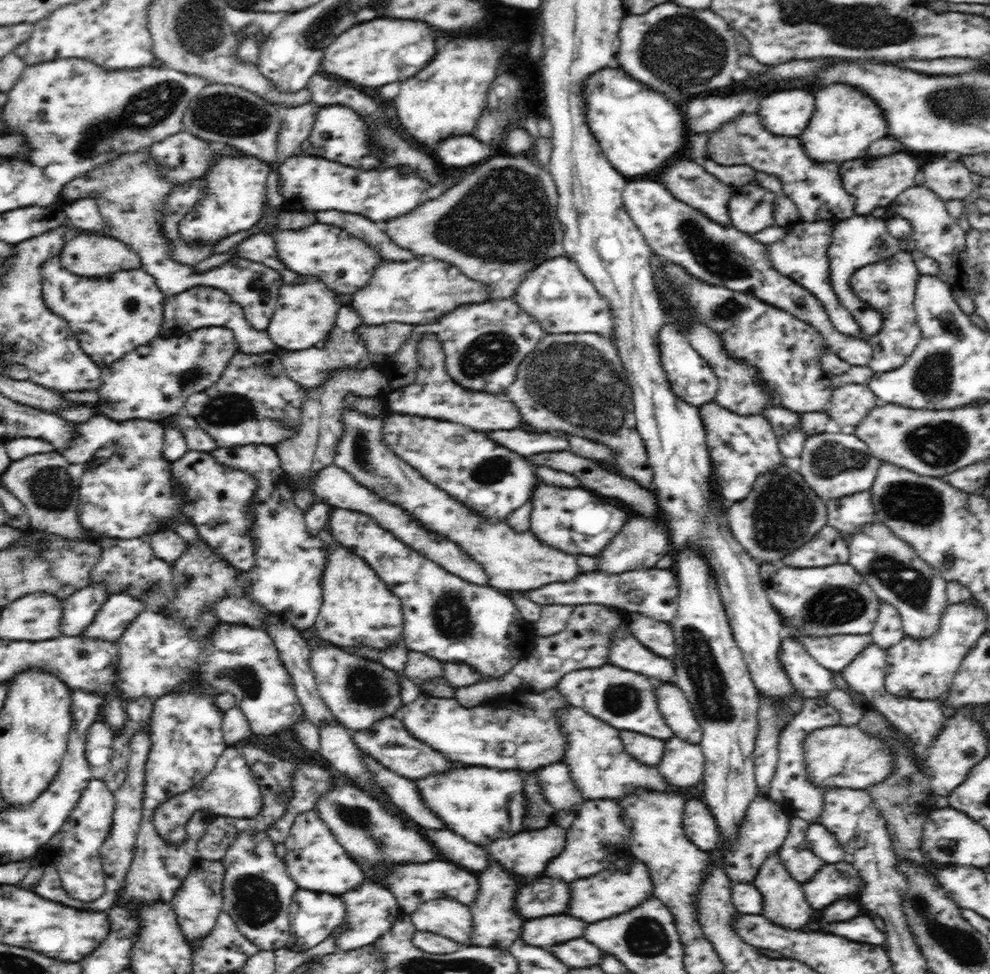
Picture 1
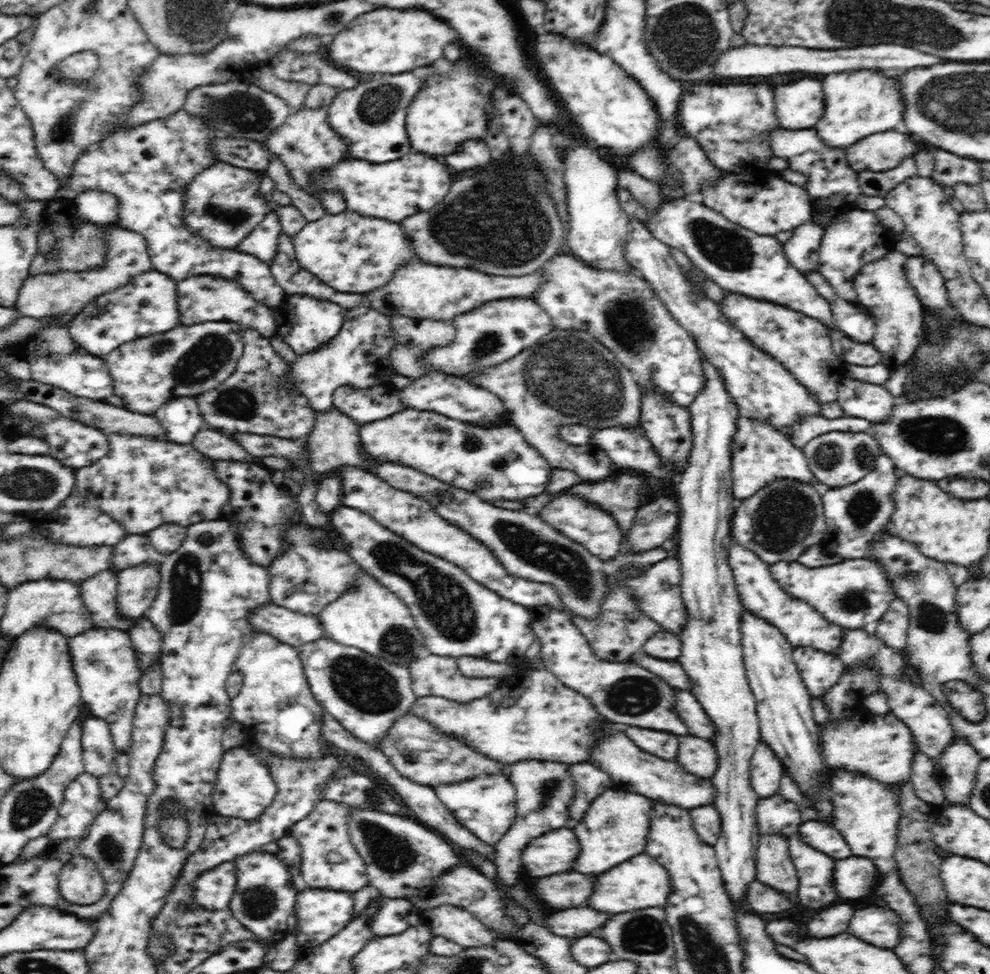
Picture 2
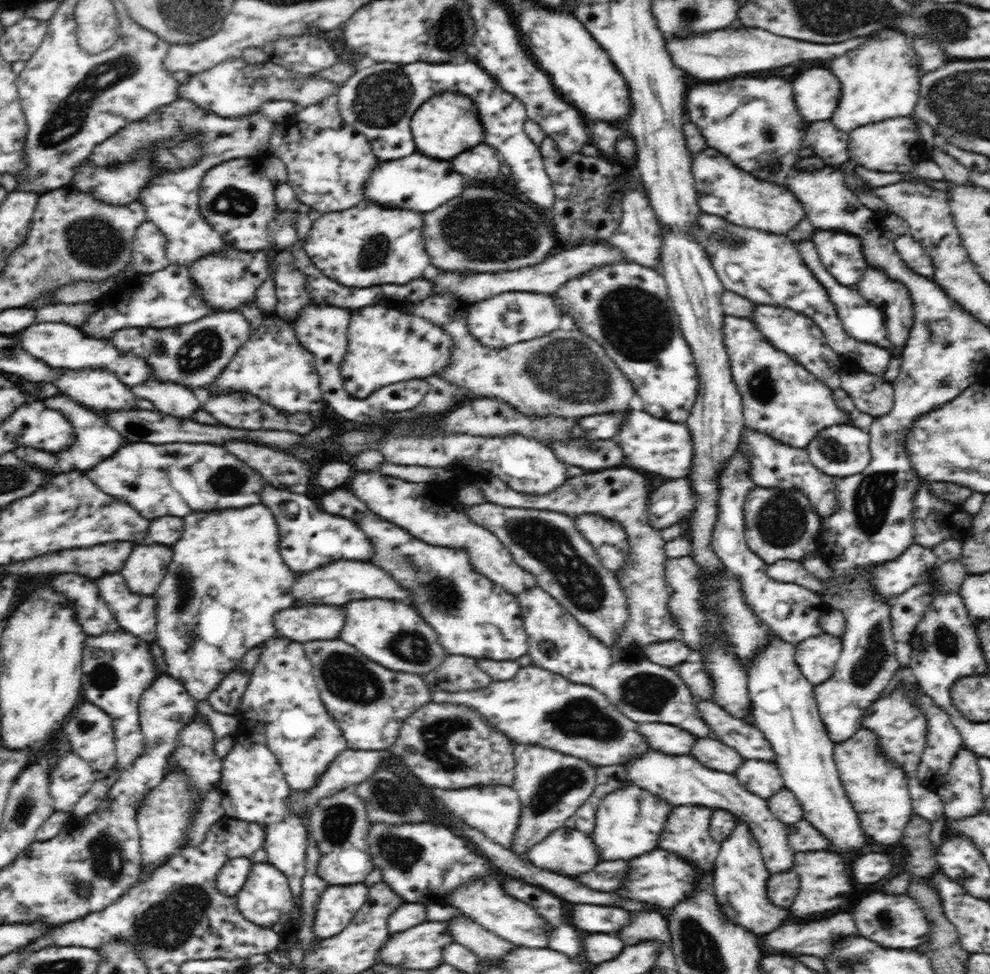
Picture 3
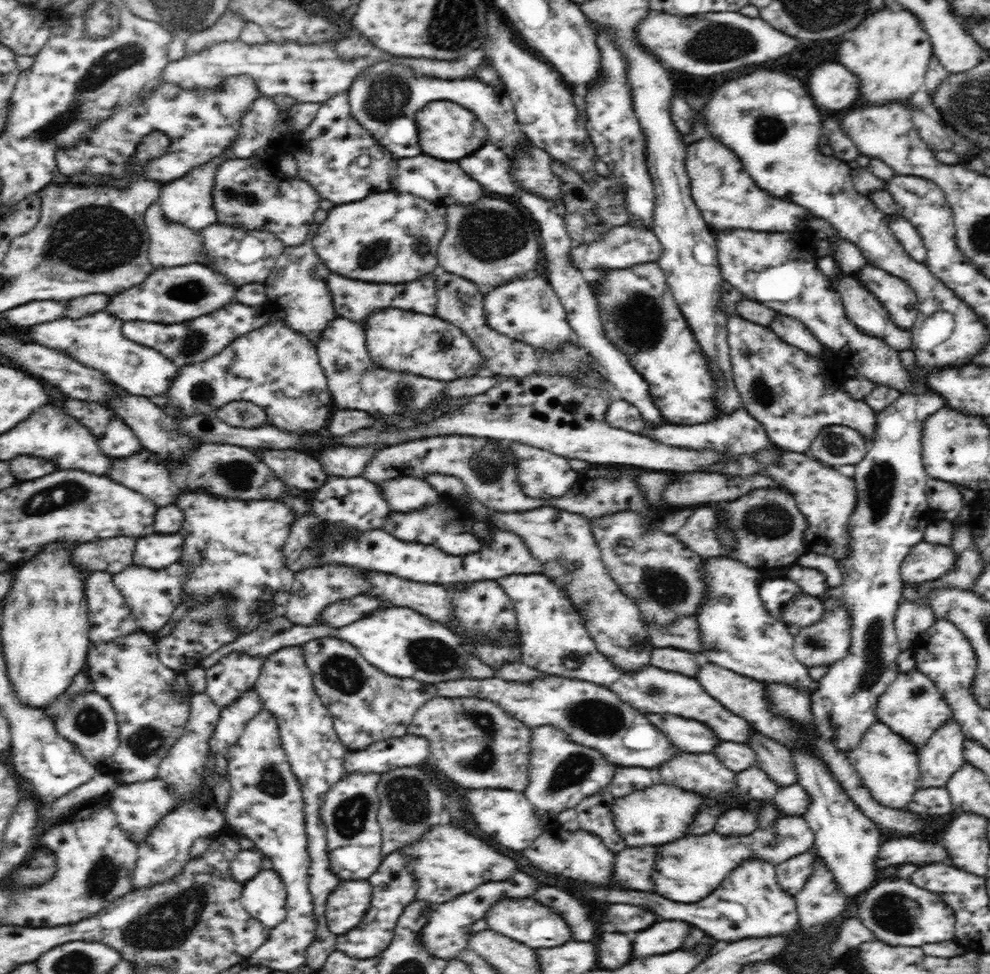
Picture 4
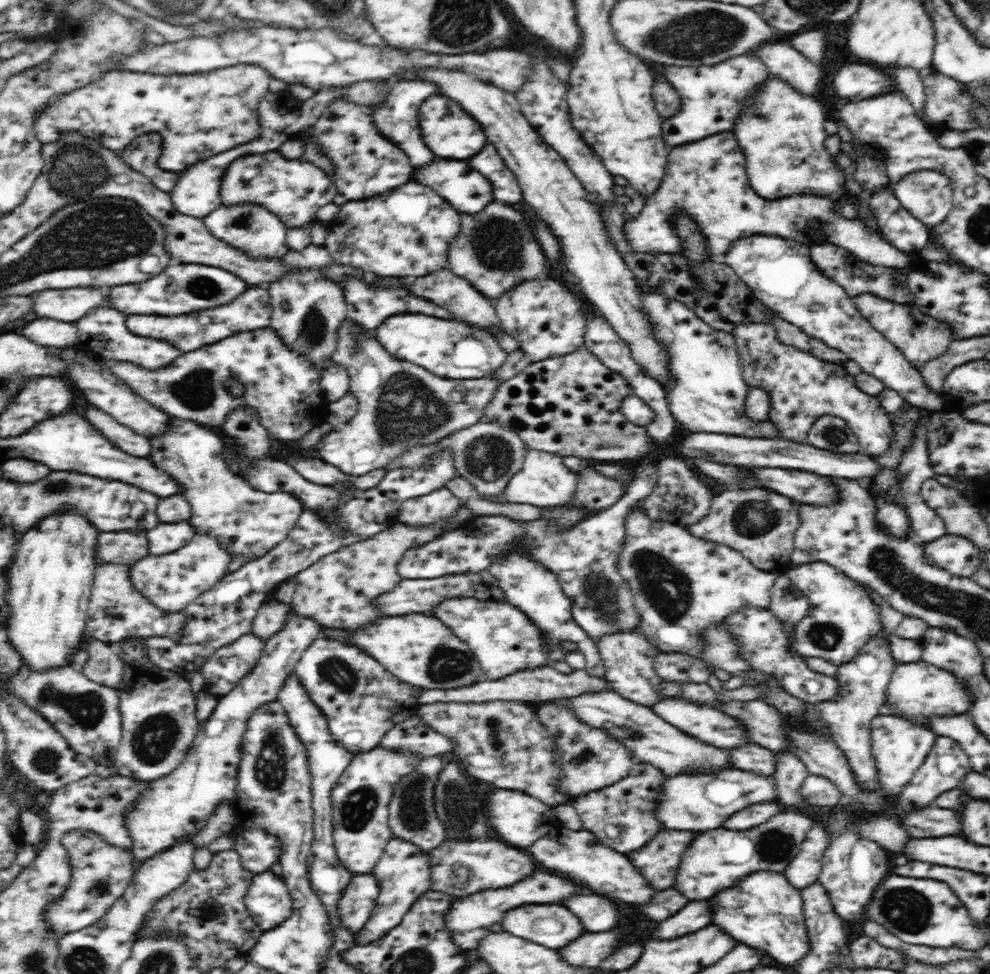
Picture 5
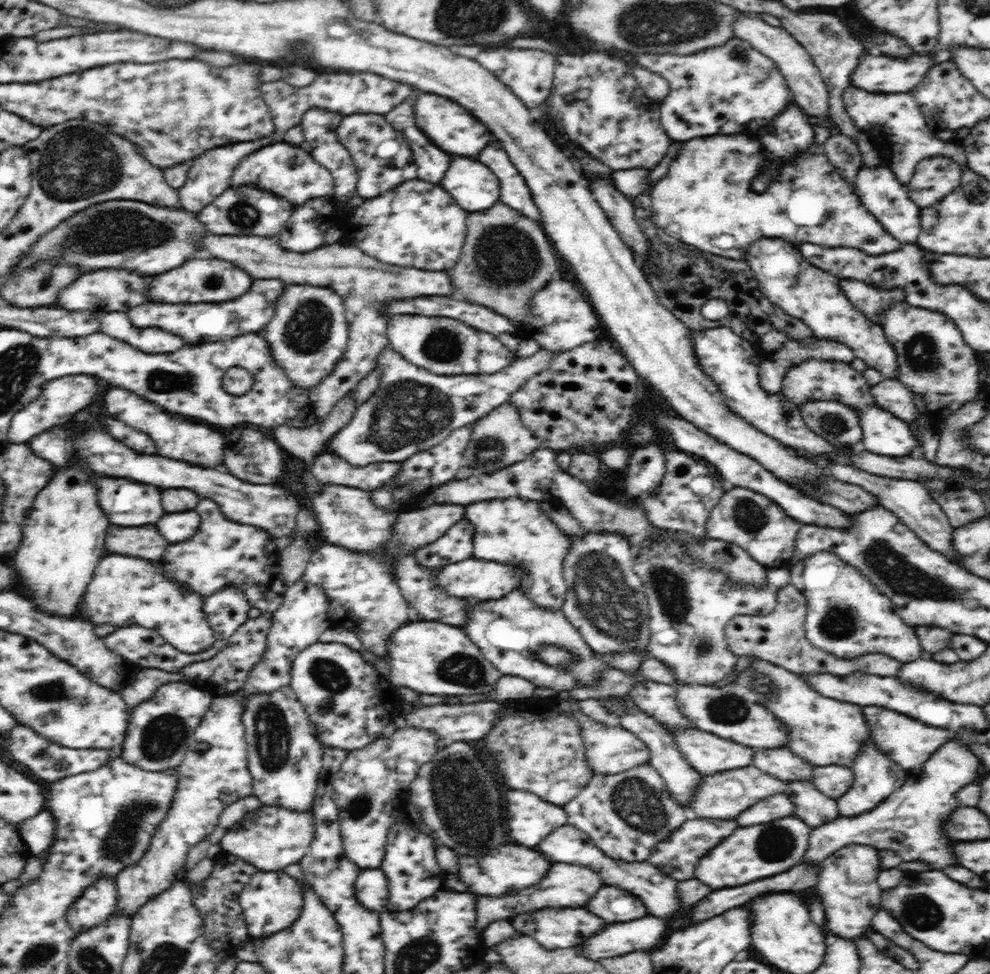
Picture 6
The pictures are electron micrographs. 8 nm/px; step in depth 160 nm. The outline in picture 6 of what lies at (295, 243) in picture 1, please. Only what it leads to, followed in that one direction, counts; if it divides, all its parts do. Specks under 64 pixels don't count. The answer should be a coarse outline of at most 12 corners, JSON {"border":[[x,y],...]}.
{"border":[[410,180],[349,211],[343,240],[384,264],[448,271],[468,216]]}

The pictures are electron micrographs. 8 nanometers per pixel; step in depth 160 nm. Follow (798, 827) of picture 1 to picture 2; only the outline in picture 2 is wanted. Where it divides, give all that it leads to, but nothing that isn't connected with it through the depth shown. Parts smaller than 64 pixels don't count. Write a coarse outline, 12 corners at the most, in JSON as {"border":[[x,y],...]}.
{"border":[[788,836],[798,905],[836,902],[836,860]]}

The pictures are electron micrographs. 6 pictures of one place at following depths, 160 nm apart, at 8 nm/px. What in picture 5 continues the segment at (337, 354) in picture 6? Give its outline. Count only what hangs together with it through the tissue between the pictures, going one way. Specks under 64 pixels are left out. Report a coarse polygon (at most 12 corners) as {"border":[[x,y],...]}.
{"border":[[320,245],[280,257],[270,327],[326,368],[347,320]]}

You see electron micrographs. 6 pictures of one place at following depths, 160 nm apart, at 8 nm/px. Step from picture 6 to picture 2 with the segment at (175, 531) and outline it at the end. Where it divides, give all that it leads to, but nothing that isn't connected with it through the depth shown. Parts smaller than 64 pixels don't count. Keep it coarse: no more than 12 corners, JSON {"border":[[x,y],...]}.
{"border":[[158,564],[117,573],[117,614],[137,620],[150,608]]}

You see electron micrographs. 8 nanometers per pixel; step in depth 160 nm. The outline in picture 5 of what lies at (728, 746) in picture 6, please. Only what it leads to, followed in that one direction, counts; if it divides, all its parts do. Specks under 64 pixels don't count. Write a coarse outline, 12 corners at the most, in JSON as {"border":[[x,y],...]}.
{"border":[[616,691],[553,700],[667,777],[730,767]]}

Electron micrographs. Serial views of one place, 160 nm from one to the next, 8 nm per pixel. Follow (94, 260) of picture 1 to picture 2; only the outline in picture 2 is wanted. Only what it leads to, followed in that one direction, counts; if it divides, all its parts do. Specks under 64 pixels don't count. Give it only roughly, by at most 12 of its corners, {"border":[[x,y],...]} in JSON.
{"border":[[105,234],[105,263],[30,275],[24,317],[78,314],[97,296],[151,270],[144,237]]}

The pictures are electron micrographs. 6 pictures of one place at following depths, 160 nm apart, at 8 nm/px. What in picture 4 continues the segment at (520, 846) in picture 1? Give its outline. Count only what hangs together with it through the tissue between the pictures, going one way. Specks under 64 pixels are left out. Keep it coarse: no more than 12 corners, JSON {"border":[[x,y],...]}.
{"border":[[580,828],[542,834],[528,862],[566,878],[608,884],[615,853]]}

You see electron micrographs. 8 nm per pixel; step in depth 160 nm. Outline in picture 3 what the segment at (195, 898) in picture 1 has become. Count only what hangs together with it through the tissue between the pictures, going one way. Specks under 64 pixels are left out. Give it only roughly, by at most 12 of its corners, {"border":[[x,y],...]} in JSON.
{"border":[[230,860],[218,874],[218,893],[237,897],[250,876],[252,860]]}

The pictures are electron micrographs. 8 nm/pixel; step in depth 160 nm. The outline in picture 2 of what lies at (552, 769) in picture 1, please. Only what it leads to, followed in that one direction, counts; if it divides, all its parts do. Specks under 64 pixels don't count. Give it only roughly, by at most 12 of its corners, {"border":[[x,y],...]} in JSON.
{"border":[[588,761],[568,765],[575,795],[569,818],[582,820],[592,801],[612,788]]}

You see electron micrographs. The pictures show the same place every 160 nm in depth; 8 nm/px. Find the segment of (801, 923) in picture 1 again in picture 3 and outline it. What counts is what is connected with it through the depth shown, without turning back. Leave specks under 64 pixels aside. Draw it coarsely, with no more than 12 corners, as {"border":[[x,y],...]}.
{"border":[[654,749],[625,762],[632,785],[674,807],[744,821],[771,876],[794,868],[788,825],[735,773]]}

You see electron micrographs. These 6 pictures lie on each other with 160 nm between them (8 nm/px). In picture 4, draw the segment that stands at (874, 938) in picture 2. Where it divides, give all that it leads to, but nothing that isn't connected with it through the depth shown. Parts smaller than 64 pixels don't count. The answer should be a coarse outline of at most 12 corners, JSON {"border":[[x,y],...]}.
{"border":[[911,880],[876,882],[858,918],[889,945],[955,940],[954,911]]}

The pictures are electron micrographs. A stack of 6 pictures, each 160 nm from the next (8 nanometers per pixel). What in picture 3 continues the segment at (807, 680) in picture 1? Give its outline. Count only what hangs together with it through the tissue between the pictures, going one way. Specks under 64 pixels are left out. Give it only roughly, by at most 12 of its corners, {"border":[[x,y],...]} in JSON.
{"border":[[824,632],[794,645],[795,662],[818,686],[837,666],[841,639]]}

